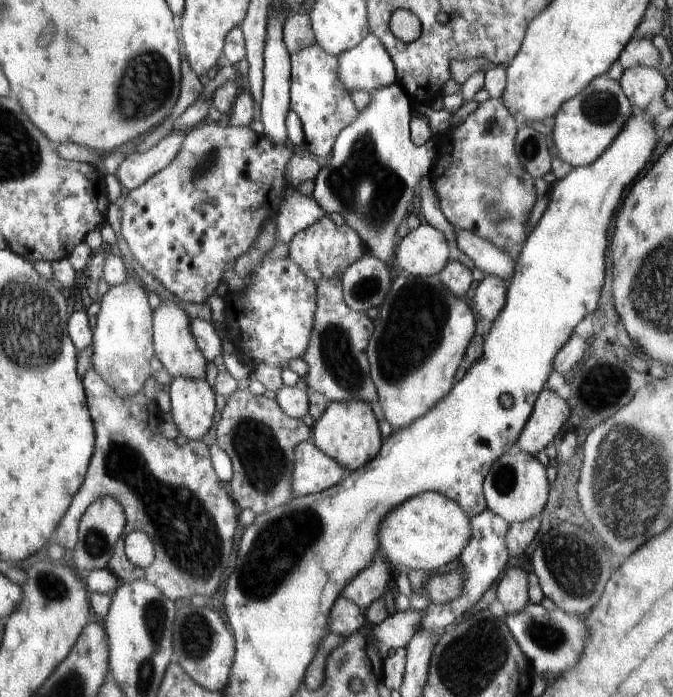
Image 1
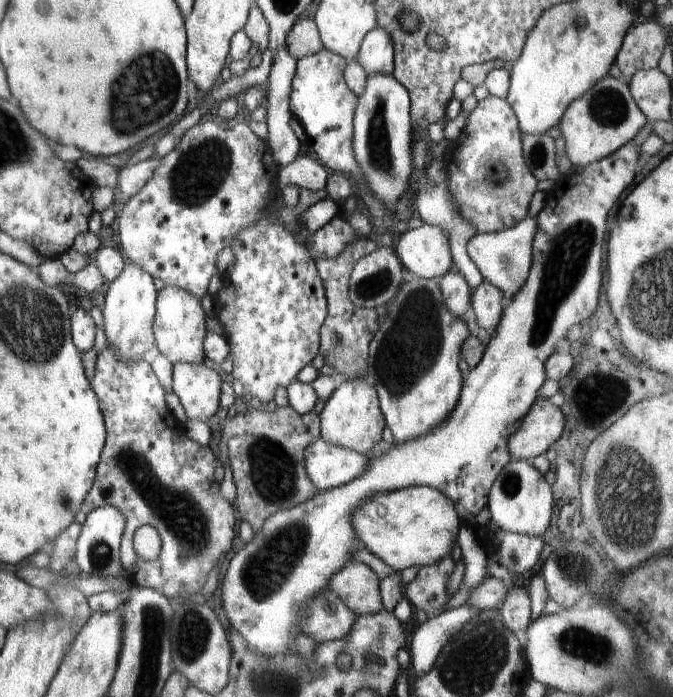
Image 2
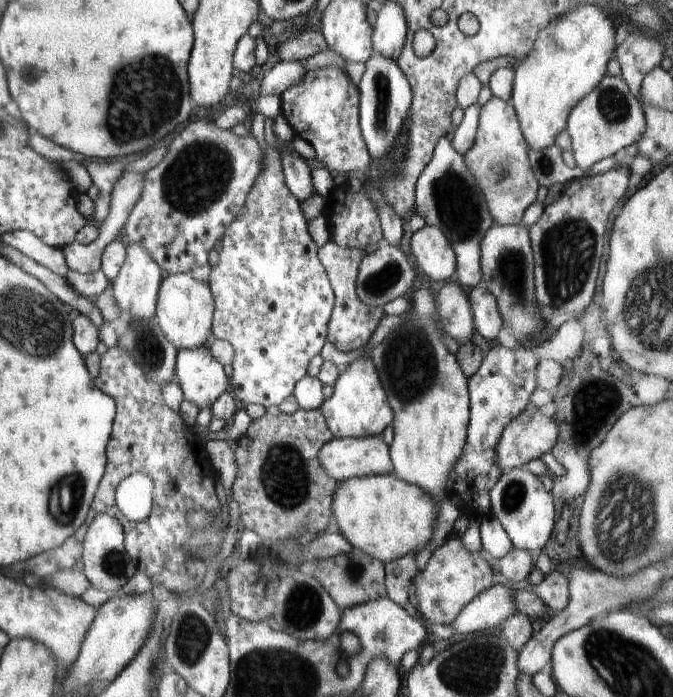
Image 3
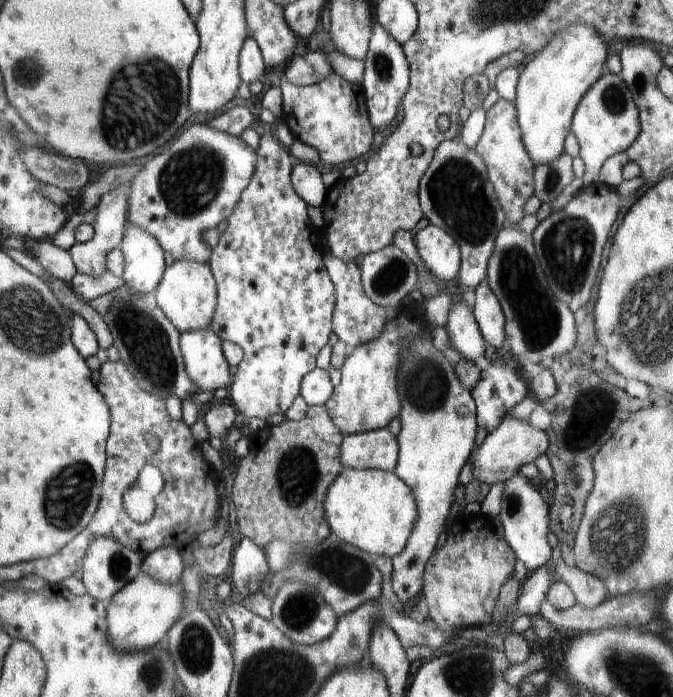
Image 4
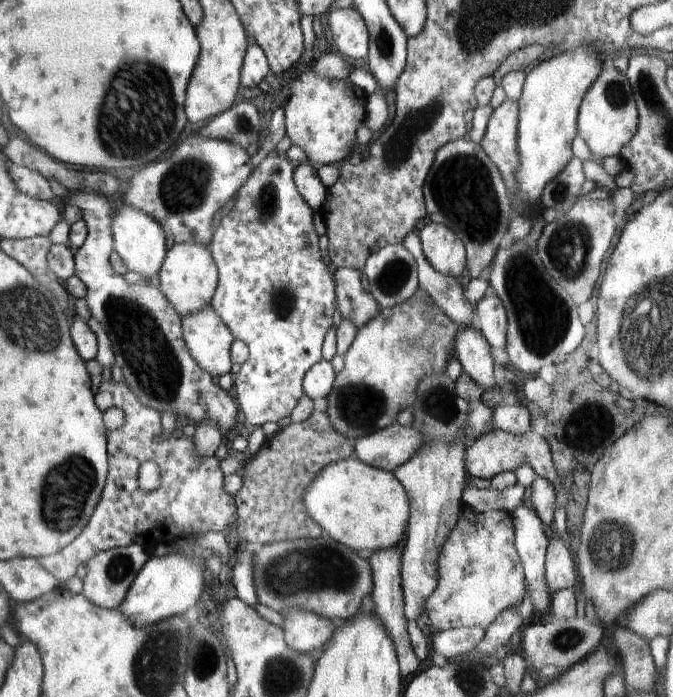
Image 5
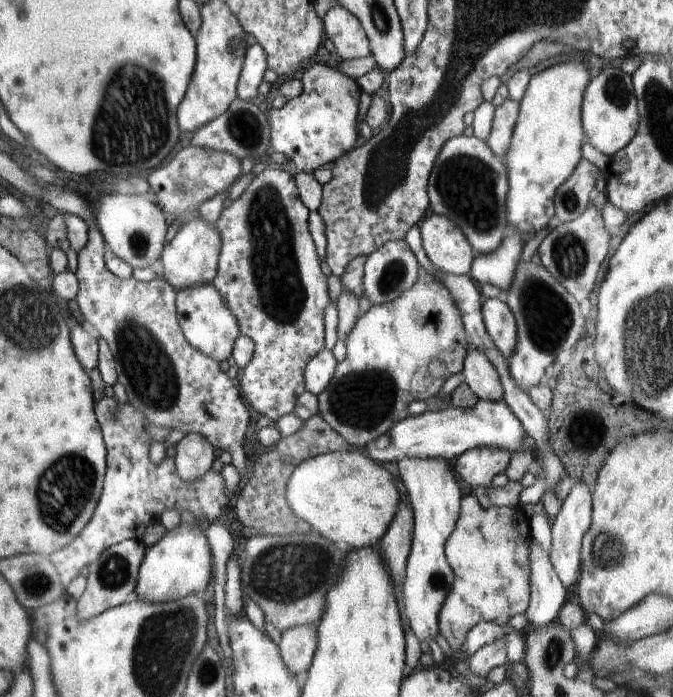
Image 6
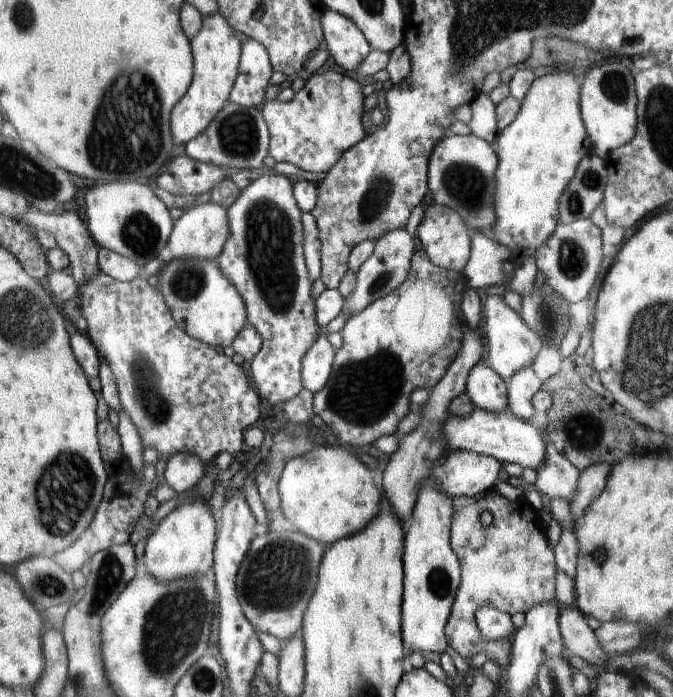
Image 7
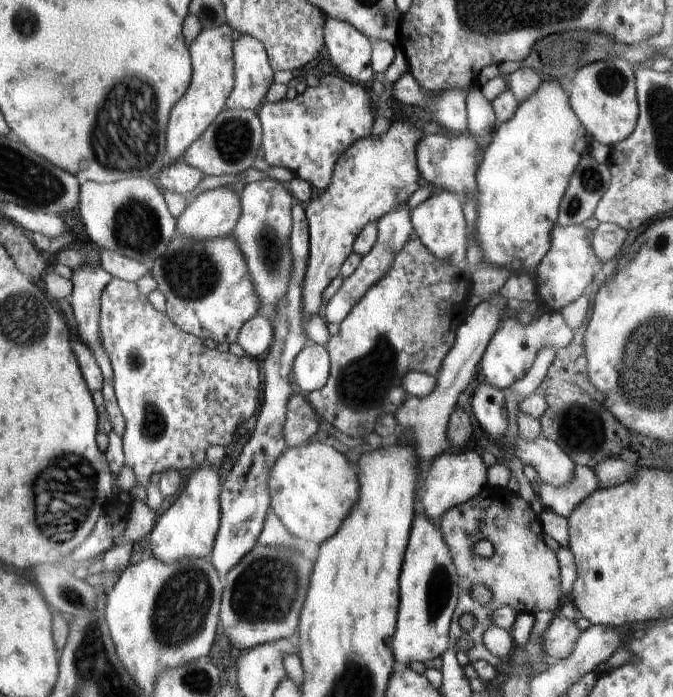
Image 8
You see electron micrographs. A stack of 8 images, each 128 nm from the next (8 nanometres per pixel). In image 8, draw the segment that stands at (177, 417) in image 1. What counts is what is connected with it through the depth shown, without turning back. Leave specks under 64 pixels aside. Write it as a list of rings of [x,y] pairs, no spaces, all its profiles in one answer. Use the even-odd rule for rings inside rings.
[[[174,235],[162,256],[152,264],[151,274],[166,300],[165,314],[184,332],[218,344],[237,342],[243,324],[258,314],[260,300],[248,274],[246,260],[232,235],[226,238],[194,240]]]

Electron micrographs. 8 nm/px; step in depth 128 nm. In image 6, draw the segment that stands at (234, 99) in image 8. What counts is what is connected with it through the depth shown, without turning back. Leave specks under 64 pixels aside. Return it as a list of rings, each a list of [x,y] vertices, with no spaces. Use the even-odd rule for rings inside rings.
[[[256,43],[248,47],[237,84],[237,98],[252,101],[258,95],[258,86],[264,82],[264,72],[268,70],[264,49]]]

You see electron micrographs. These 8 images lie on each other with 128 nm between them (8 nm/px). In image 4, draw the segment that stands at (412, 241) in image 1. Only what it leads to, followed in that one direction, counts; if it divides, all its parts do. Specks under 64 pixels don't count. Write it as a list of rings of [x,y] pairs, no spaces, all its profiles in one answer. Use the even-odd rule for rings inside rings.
[[[428,225],[416,232],[416,250],[428,272],[440,280],[453,280],[459,274],[461,254],[456,240],[442,228]]]

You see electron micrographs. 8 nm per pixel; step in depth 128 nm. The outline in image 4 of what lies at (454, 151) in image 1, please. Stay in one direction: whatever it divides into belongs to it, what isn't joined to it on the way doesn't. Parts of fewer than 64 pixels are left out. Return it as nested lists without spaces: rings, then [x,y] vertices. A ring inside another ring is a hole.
[[[500,98],[490,110],[487,110],[484,130],[475,149],[488,168],[488,180],[494,186],[504,216],[513,224],[520,223],[525,215],[524,204],[534,196],[535,163],[524,148],[513,102]]]

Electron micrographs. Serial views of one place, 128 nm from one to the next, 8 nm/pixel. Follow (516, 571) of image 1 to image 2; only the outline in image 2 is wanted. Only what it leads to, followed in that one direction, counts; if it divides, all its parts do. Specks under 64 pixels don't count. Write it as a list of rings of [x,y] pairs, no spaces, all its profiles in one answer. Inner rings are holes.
[[[510,584],[510,590],[504,598],[504,602],[498,608],[498,614],[514,634],[521,635],[524,632],[524,626],[530,624],[532,618],[531,602],[528,596],[528,590],[524,585]]]

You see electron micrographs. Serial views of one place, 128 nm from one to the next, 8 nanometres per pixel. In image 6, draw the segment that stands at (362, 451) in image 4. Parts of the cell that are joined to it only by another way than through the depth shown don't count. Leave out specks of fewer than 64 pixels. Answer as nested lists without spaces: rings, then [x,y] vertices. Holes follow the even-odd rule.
[[[479,400],[470,408],[458,408],[452,404],[441,411],[426,411],[420,416],[408,416],[398,422],[364,448],[368,458],[378,462],[392,462],[402,458],[442,458],[453,462],[466,450],[474,448],[504,448],[508,452],[526,450],[526,433],[520,420],[512,414],[503,400]]]

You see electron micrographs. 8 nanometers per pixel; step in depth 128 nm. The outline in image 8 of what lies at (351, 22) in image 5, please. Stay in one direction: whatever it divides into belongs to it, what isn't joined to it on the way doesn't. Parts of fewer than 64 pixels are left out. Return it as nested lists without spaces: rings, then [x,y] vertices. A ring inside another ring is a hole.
[[[328,17],[324,40],[332,64],[353,82],[369,86],[374,81],[372,46],[365,34],[344,21]]]

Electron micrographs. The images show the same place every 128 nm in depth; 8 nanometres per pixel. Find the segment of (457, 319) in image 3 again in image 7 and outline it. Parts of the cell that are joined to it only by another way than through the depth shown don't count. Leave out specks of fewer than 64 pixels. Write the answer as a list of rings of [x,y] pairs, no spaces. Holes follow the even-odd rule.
[[[481,359],[468,374],[465,392],[475,408],[484,408],[490,412],[502,412],[506,408],[506,386],[485,359]]]

